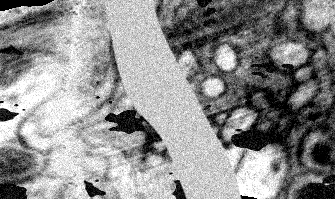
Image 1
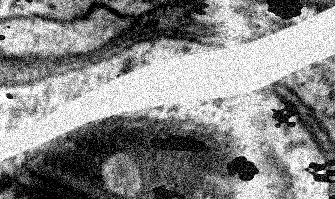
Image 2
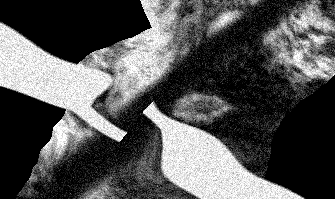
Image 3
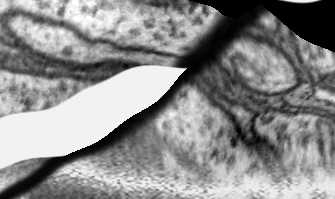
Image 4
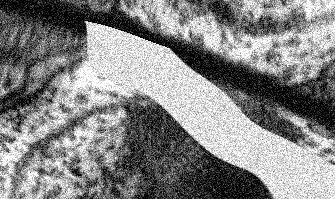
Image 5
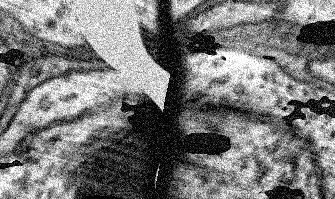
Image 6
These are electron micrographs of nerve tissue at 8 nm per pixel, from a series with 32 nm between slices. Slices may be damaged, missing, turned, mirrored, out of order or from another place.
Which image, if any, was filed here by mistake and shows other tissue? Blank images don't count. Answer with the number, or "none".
1

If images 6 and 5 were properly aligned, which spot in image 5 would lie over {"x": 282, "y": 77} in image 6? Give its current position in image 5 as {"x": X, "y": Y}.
{"x": 43, "y": 93}

